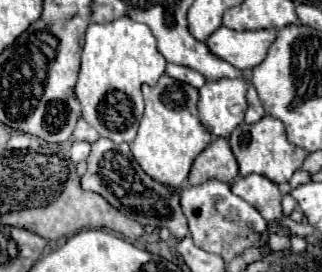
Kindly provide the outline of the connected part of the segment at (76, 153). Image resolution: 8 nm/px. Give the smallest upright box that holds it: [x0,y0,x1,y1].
[70,141,90,163]

